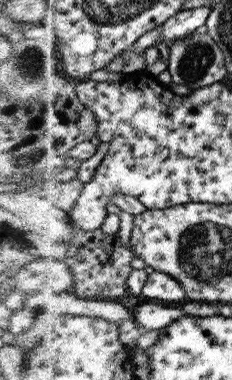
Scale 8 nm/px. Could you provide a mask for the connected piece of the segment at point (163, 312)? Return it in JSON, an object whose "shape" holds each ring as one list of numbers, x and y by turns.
{"shape":[[143,303,137,308,134,320,151,332,169,327,172,323,183,319,187,315,181,307,171,307,168,303,159,305,157,303]]}

